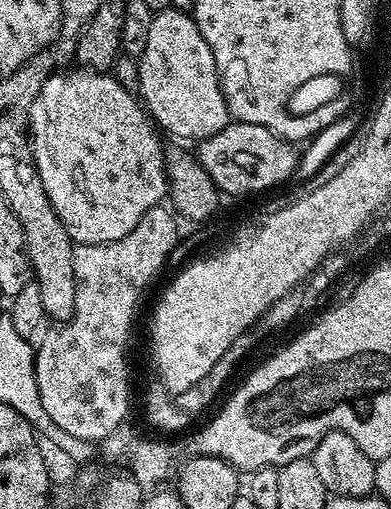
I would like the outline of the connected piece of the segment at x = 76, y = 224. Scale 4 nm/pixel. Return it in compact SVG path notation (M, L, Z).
M82 68L72 69L70 72L55 74L44 79L43 87L39 95L31 102L31 130L29 129L29 145L33 155L35 166L39 169L41 184L61 220L61 224L69 232L72 243L92 246L93 244L105 244L113 240L121 240L121 236L129 236L133 228L149 212L149 208L160 205L168 197L167 167L165 165L165 148L159 144L159 138L155 135L156 127L148 116L136 95L126 91L118 80L107 72L92 72Z

